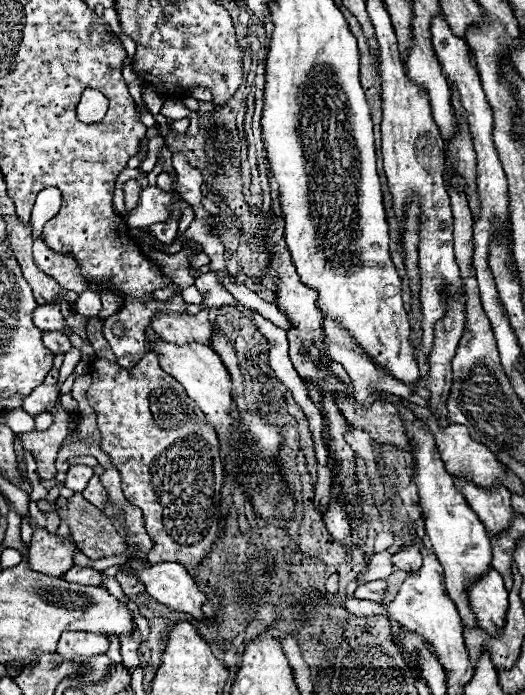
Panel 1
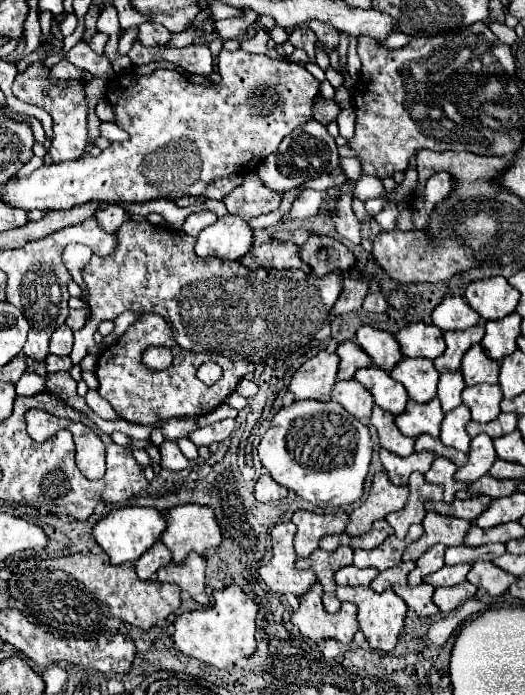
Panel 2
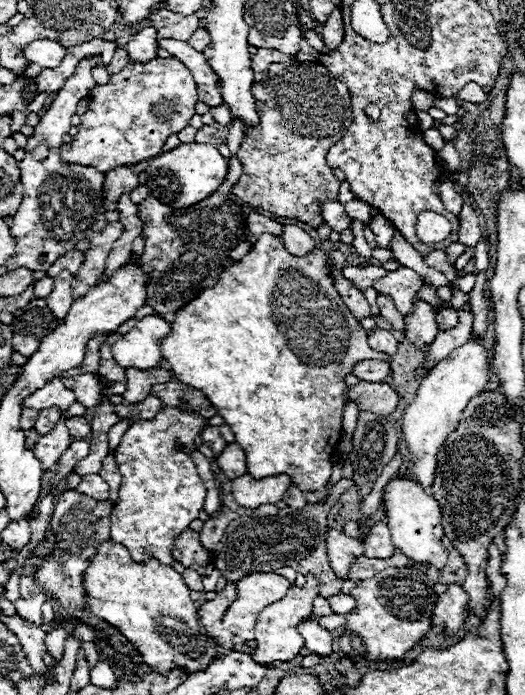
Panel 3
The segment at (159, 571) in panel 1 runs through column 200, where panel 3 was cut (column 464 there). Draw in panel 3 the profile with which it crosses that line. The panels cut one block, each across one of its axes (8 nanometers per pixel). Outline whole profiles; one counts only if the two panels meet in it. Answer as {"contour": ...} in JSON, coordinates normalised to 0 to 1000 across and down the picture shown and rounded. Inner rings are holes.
{"contour":[[[857,840],[853,849],[834,860],[834,869],[823,886],[823,904],[842,901],[842,909],[853,918],[861,918],[880,904],[891,886],[888,869],[891,869],[891,855],[880,849],[880,843]]]}

